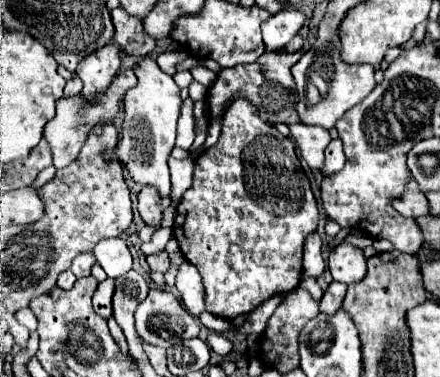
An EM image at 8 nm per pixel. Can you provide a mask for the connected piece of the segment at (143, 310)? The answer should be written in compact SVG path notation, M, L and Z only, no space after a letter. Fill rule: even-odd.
M151 289L149 291L147 299L135 311L135 329L143 337L143 341L157 345L157 347L163 347L163 349L169 349L175 343L181 343L183 339L193 339L199 335L197 319L189 311L185 311L181 301L173 293L169 293L165 289Z

